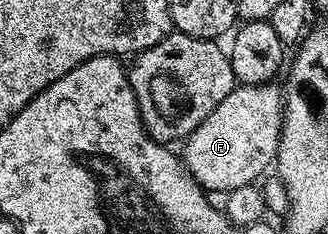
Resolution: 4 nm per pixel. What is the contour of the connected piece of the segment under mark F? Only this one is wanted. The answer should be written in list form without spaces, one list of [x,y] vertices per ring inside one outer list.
[[[238,84],[235,86],[230,92],[230,96],[226,96],[226,100],[222,100],[222,104],[218,104],[218,108],[214,108],[214,112],[210,112],[210,116],[206,116],[206,120],[202,120],[202,124],[198,124],[195,132],[189,134],[186,139],[186,145],[188,145],[186,165],[192,172],[193,180],[208,192],[213,192],[212,190],[227,192],[234,188],[253,185],[257,181],[256,177],[267,166],[271,167],[275,163],[283,119],[284,96],[279,85],[246,86]]]

